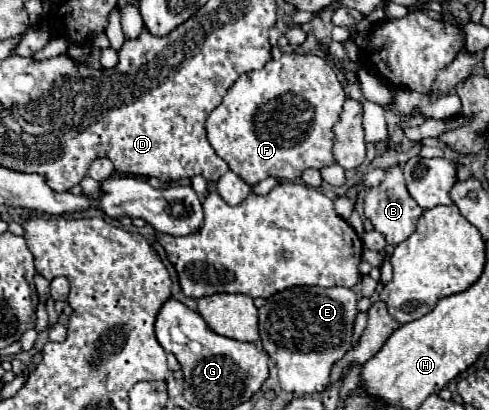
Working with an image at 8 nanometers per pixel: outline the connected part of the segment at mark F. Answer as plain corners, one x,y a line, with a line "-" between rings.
283,54
281,60
269,60
261,70
253,70
249,74
243,74
231,88
229,92
225,94
223,102
209,114
207,118
207,136
209,136
209,142
211,146
215,148
215,152
229,164
231,170
235,170
245,182
249,182
251,186
255,186
257,182
265,180
267,176
275,176
279,180
287,180
287,182
293,182
297,180
305,168
323,168
323,166
329,166
329,164
335,164
335,158
331,154
333,150
333,124
339,120
339,114
341,114
341,106
345,102
345,92
343,92
343,86
333,70
333,66
319,58
319,56
313,56
313,54

